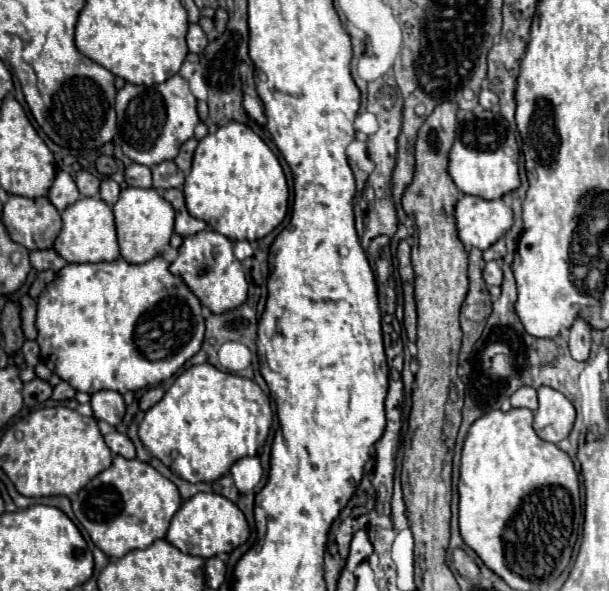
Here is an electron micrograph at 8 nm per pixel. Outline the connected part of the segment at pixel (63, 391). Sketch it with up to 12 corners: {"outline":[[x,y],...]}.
{"outline":[[66,381],[54,387],[56,401],[74,399],[74,391]]}

